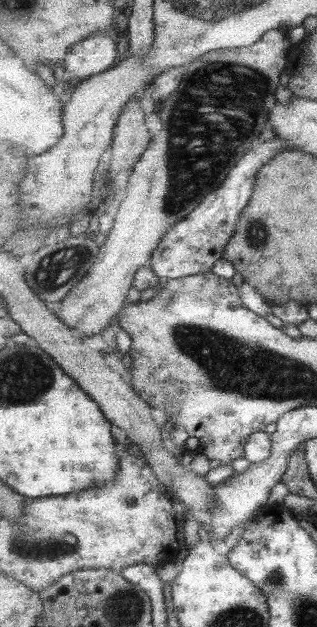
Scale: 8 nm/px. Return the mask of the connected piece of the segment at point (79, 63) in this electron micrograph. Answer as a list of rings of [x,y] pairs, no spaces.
[[[98,32],[74,44],[65,60],[65,70],[73,73],[80,82],[90,79],[100,73],[107,72],[115,67],[118,58],[118,46],[113,32]]]

